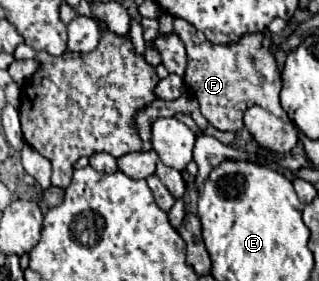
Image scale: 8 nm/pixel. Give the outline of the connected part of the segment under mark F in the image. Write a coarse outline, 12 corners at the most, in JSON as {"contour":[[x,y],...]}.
{"contour":[[175,18],[185,86],[217,128],[241,132],[279,104],[281,72],[267,32],[211,44]]}

